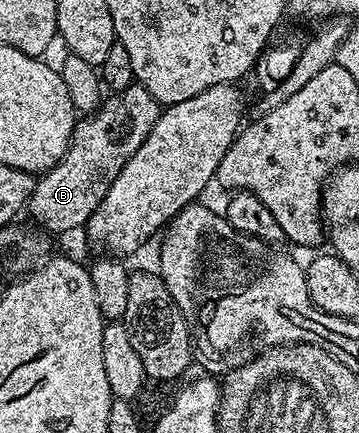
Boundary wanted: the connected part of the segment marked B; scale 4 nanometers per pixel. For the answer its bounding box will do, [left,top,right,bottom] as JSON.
[25,82,161,235]

